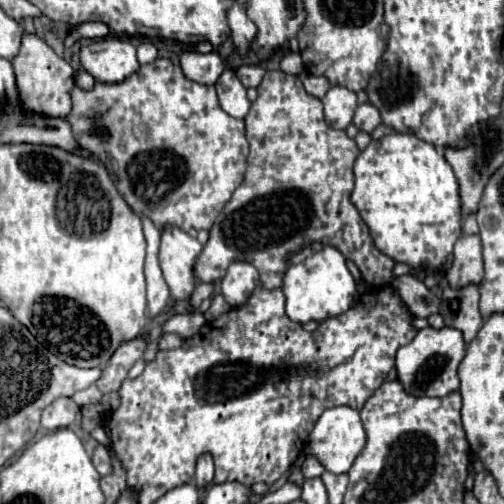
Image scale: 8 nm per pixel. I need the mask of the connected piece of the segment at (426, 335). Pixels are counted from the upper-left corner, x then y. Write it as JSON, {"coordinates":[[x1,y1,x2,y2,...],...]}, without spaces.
{"coordinates":[[426,327,418,331,412,343,398,349,398,355,396,355,398,379,410,395,444,397,460,387,458,363,464,359,464,353,466,353,466,341,458,329]]}

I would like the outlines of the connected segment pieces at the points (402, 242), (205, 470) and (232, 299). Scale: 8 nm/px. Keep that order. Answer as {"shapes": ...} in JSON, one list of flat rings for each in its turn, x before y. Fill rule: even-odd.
{"shapes":[[[390,133,378,141,370,141,370,145,360,151,354,163,354,175,356,185,350,199,360,211,364,223,370,227,370,235,376,247,384,255,390,255,396,263,402,261,410,267,426,265,428,271,442,271,446,257,452,253,456,239,462,235,458,183,444,155,440,155,426,141,420,141,414,133]],[[204,453,198,457,196,461,196,473,194,473,194,483,196,487,208,487,212,485,212,477,214,477,214,463,212,463,212,455]],[[232,263,222,279,222,295,230,307,240,307,258,285,258,271,250,263]]]}

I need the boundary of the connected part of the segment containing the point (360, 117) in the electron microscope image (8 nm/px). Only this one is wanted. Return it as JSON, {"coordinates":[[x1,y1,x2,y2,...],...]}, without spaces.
{"coordinates":[[362,103,362,105,358,105,352,123,358,127,358,131,372,133,372,131,382,123,380,111,378,111,372,103]]}

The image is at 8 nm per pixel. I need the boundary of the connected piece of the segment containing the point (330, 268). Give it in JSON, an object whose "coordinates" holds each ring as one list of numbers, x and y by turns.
{"coordinates":[[312,243,290,257,282,291,286,295,286,315,296,323,324,321,342,315,358,301,358,289,346,267,344,255,322,243]]}

